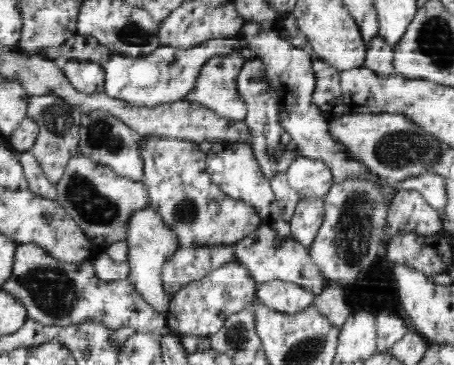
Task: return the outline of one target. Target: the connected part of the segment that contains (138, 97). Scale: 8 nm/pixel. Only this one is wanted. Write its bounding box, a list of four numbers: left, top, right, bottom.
[41,34,248,107]

